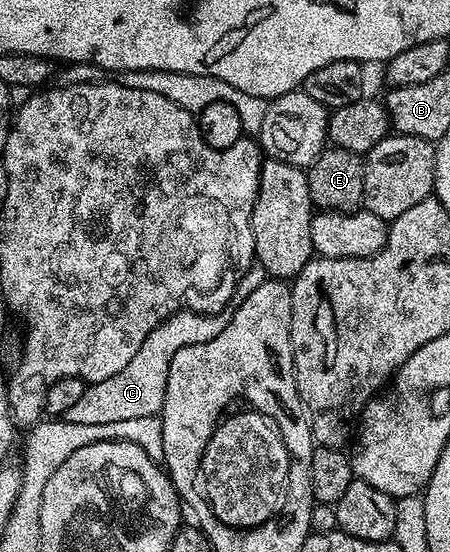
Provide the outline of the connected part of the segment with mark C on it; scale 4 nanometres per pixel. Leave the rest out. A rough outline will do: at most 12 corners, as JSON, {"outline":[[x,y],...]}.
{"outline":[[184,309],[151,329],[115,377],[63,418],[105,429],[160,416],[179,349],[227,329],[228,310]]}

